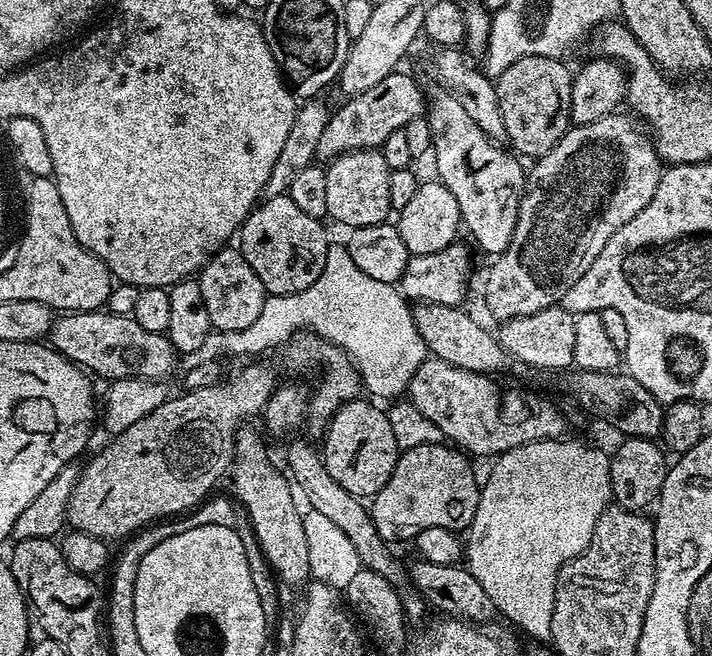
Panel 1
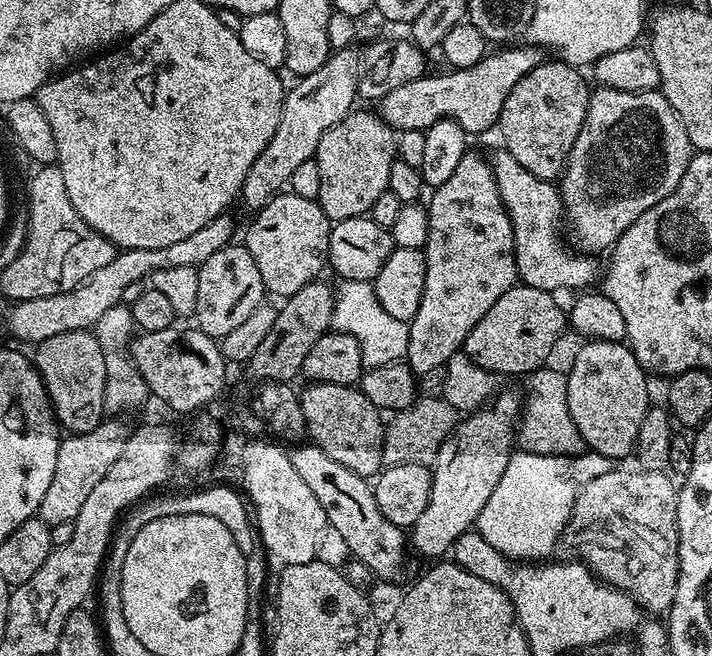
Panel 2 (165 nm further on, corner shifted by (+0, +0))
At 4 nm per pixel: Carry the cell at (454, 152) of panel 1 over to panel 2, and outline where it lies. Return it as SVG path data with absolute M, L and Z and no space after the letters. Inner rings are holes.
M497 150L493 156L490 156L490 163L492 173L496 179L496 185L498 186L498 194L506 206L508 217L514 230L517 277L532 288L546 290L553 294L559 293L559 288L591 289L595 285L592 283L595 280L597 283L601 279L602 268L601 265L598 266L592 261L595 259L591 255L581 254L571 247L569 247L570 249L564 248L563 242L560 241L560 220L562 224L564 203L560 201L559 187L551 180L543 180L534 174L530 174L530 170L526 170L526 166L521 166L509 152Z

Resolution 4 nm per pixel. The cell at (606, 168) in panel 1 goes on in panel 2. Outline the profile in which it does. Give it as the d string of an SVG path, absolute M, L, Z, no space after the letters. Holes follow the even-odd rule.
M597 87L588 97L586 122L582 122L582 130L578 130L578 138L558 180L560 201L564 203L567 223L568 220L572 223L575 247L584 254L611 249L637 218L676 189L693 155L694 149L684 124L676 117L663 92L627 92Z

